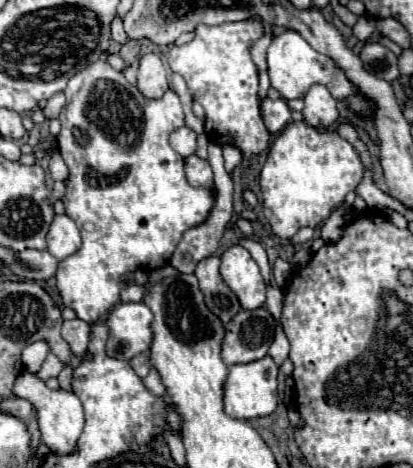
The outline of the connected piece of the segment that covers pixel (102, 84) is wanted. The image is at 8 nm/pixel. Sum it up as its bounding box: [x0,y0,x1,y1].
[55,55,213,321]

